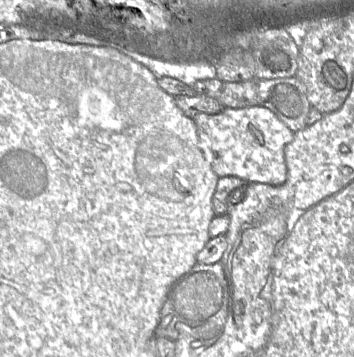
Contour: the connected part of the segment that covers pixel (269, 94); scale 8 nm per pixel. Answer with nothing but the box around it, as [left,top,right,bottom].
[256,77,311,133]

